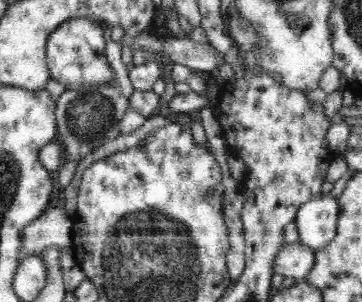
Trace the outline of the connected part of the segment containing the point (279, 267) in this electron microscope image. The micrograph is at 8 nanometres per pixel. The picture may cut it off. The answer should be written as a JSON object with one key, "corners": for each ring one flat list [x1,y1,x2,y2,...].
{"corners":[[300,242,282,245,274,259,275,274,285,276,289,282,304,280,314,268,314,253,315,250]]}

